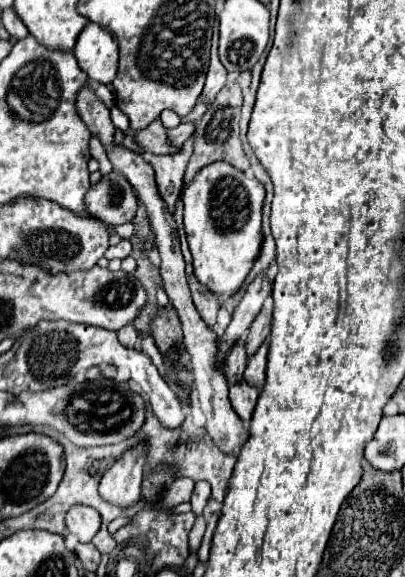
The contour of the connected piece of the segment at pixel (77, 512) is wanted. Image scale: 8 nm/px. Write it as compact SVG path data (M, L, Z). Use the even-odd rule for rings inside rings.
M76 505L66 515L66 527L80 539L80 543L88 543L100 529L100 515L92 507Z

